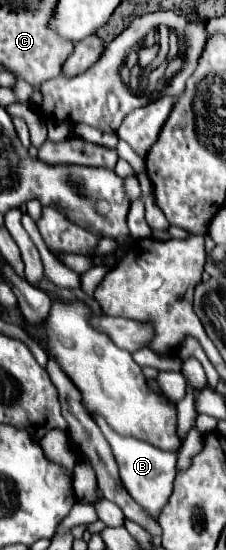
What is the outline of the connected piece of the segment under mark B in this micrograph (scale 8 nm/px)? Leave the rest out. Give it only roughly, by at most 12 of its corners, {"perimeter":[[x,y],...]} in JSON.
{"perimeter":[[92,414],[126,490],[152,518],[166,506],[176,456],[116,434]]}

